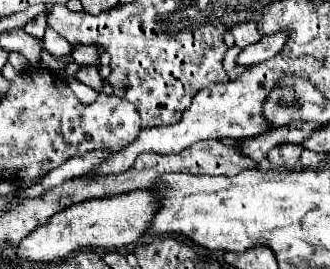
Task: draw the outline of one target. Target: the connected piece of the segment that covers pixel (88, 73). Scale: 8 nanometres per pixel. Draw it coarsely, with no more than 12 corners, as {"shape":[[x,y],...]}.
{"shape":[[95,66],[79,68],[75,78],[101,90],[101,76]]}

